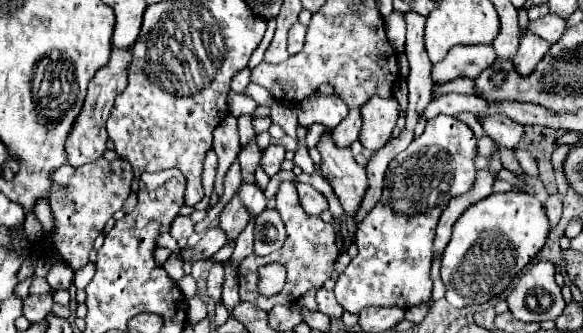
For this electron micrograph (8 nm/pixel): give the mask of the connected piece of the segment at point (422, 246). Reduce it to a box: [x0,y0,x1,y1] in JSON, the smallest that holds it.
[334,116,478,314]

